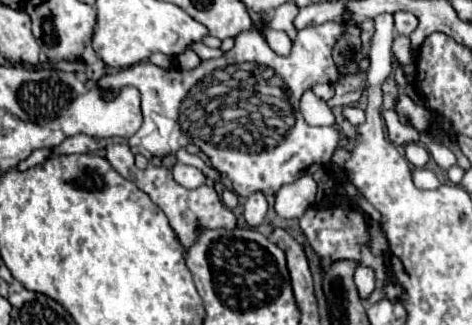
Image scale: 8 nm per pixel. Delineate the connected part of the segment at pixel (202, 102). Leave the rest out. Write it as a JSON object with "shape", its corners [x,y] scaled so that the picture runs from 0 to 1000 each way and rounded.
{"shape":[[[686,71],[669,83],[648,83],[631,95],[631,114],[623,126],[619,163],[610,175],[585,169],[559,126],[555,102],[547,95],[517,95],[500,114],[500,138],[475,163],[462,182],[428,188],[415,212],[407,218],[386,218],[386,212],[339,212],[322,200],[318,188],[288,194],[271,212],[258,212],[242,231],[220,231],[208,243],[208,268],[216,280],[216,298],[237,305],[246,286],[254,286],[258,268],[280,262],[297,280],[297,311],[301,311],[301,391],[275,422],[275,428],[203,428],[186,415],[157,415],[131,434],[131,446],[110,458],[106,483],[123,477],[148,477],[148,471],[199,471],[203,458],[220,458],[229,440],[263,440],[275,446],[280,471],[301,471],[301,477],[369,477],[381,452],[394,452],[398,440],[411,440],[424,452],[445,483],[449,514],[483,551],[492,569],[492,588],[500,600],[534,600],[542,588],[555,588],[559,600],[585,600],[589,582],[606,563],[623,563],[640,538],[665,538],[674,520],[691,514],[708,458],[716,452],[720,409],[712,391],[657,391],[636,335],[631,311],[636,292],[657,274],[669,255],[710,255],[720,243],[720,225],[708,200],[703,175],[703,138],[712,132],[712,114],[729,102],[729,71]]]}

